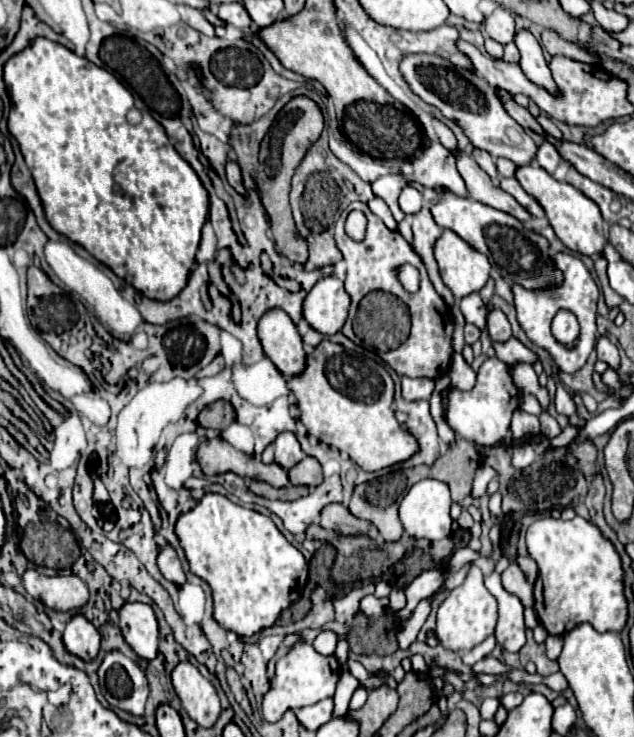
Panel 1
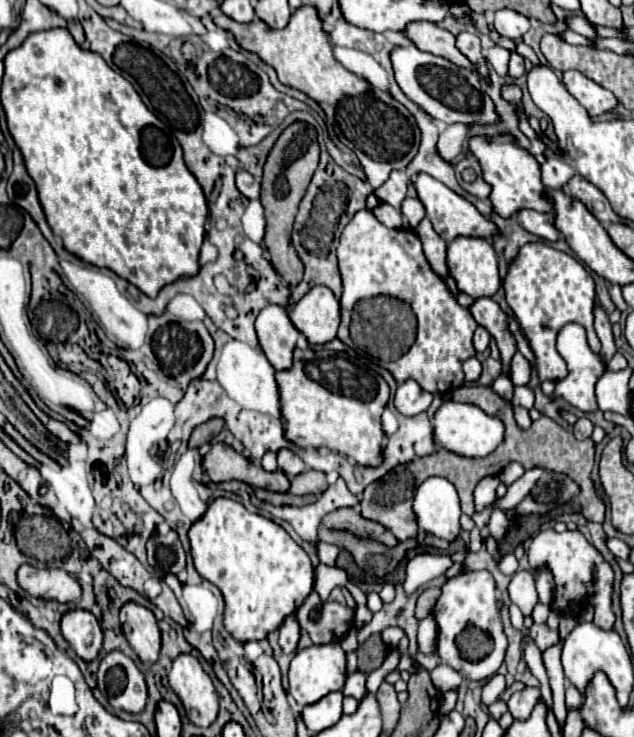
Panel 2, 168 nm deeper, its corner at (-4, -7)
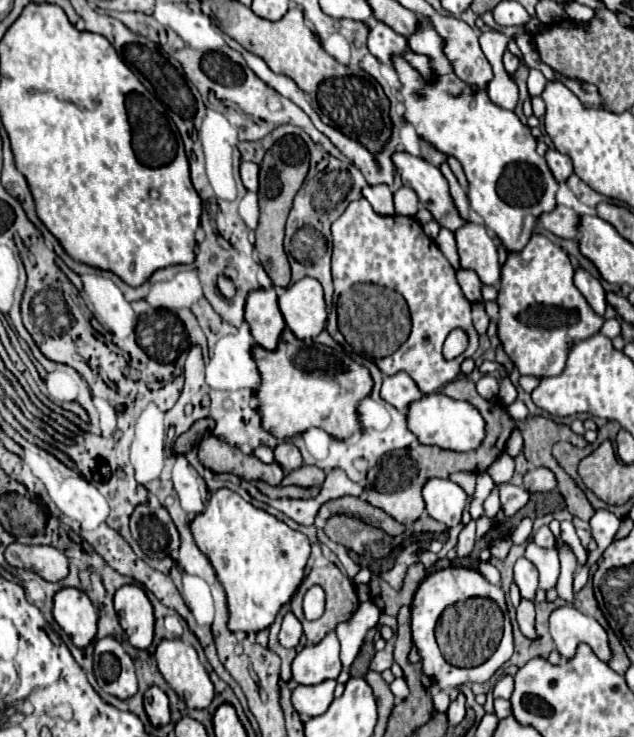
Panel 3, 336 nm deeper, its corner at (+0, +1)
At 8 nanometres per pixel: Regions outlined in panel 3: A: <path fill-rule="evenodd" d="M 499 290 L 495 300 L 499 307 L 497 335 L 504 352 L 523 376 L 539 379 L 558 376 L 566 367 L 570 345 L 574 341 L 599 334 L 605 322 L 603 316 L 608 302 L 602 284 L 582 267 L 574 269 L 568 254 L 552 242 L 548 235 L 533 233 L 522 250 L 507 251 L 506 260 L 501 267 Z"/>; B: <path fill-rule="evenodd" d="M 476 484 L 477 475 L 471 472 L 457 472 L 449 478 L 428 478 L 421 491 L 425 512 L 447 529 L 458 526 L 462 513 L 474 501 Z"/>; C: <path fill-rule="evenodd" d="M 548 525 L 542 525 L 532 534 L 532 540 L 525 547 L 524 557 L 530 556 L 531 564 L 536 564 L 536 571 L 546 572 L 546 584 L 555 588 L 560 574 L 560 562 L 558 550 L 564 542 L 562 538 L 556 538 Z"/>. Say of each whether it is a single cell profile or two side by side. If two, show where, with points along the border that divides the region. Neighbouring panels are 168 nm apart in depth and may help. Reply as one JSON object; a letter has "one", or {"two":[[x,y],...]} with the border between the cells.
{"A":{"two":[[575,269],[572,279],[573,284],[589,307],[602,316]]},"B":{"two":[[447,478],[461,487],[465,493],[465,502],[468,507]]},"C":{"two":[[531,540],[537,545],[552,548],[556,551]]}}

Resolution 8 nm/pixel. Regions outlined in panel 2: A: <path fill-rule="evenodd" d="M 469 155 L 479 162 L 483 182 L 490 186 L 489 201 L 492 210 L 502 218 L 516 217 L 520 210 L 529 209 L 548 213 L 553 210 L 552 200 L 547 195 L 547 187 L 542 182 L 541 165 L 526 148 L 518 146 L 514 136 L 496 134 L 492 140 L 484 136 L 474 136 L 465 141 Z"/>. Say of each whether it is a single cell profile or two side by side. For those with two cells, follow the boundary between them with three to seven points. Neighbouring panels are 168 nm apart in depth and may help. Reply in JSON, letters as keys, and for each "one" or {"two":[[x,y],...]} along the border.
{"A":"one"}

